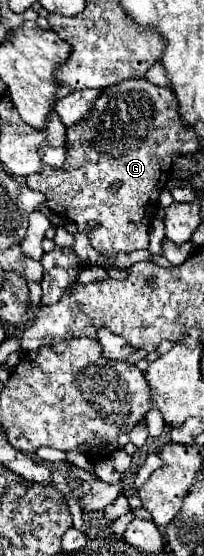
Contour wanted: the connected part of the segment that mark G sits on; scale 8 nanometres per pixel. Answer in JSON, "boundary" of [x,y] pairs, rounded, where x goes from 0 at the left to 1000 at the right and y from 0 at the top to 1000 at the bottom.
{"boundary":[[[618,144],[569,155],[529,155],[500,162],[490,176],[461,183],[451,198],[422,212],[353,223],[333,230],[333,281],[304,302],[216,299],[196,313],[157,313],[127,320],[127,331],[157,342],[225,349],[225,367],[275,385],[353,396],[402,417],[431,399],[471,399],[480,406],[431,421],[441,439],[490,457],[569,457],[569,453],[647,453],[725,442],[725,414],[775,381],[775,371],[745,363],[775,360],[784,345],[824,324],[824,277],[873,245],[873,183],[863,173],[824,158],[784,158],[735,151],[725,144]]]}

